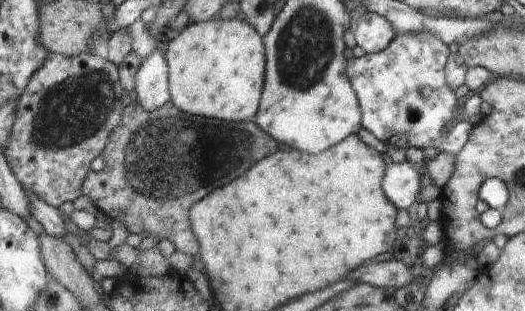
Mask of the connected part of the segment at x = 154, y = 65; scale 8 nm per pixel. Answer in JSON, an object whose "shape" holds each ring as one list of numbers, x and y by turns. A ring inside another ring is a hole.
{"shape":[[156,48,147,58,142,59,135,74,137,101,146,111,159,109,169,102,167,63,166,56]]}

